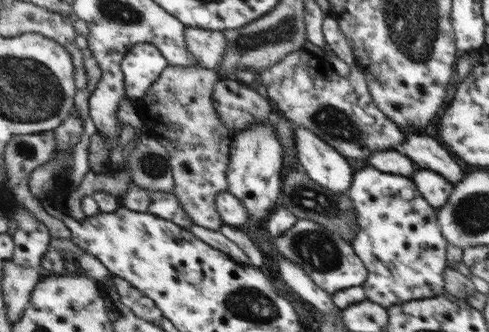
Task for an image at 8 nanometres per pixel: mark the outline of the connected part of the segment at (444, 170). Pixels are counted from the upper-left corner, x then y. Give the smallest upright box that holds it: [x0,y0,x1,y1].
[395,132,467,185]

